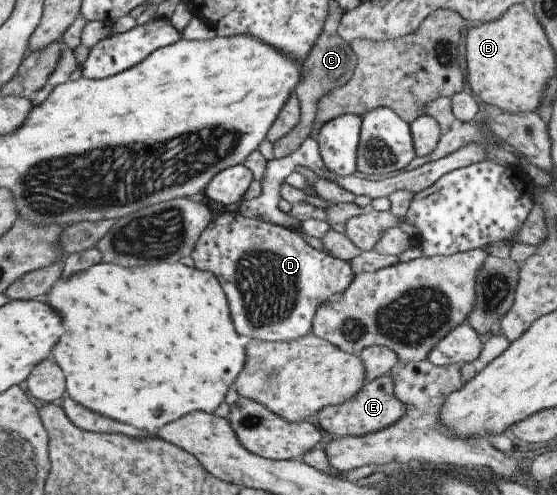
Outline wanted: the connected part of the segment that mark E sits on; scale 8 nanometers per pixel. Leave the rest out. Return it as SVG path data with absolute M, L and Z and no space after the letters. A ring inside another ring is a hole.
M389 374L366 381L363 387L348 400L335 406L326 406L319 409L312 420L319 429L324 429L334 438L361 436L384 429L397 422L403 416L405 410L404 404L394 397L390 383L391 377Z

